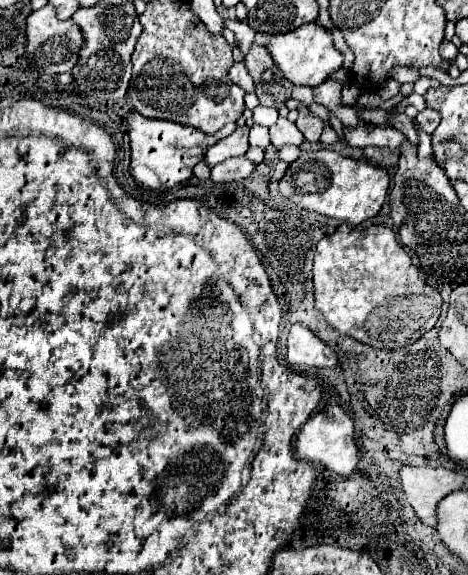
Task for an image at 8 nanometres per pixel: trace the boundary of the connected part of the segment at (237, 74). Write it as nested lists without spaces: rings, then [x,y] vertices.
[[[234,62],[234,64],[230,66],[230,70],[228,70],[228,78],[230,78],[232,82],[236,82],[240,88],[248,90],[248,92],[254,90],[254,86],[252,86],[252,76],[248,74],[244,62]]]

